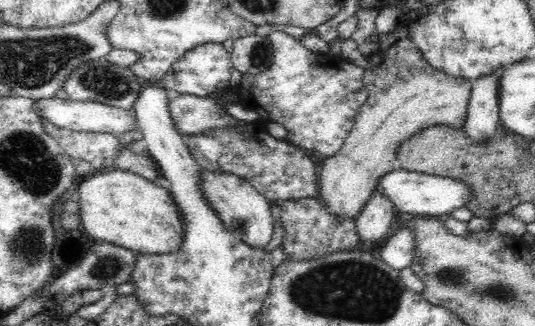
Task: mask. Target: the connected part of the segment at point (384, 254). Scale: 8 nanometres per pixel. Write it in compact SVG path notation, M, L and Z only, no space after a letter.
M402 227L396 230L396 234L385 240L384 244L377 249L377 255L380 260L388 264L390 268L396 271L404 270L411 266L414 260L414 233L410 227Z

